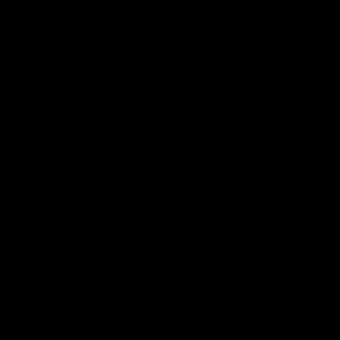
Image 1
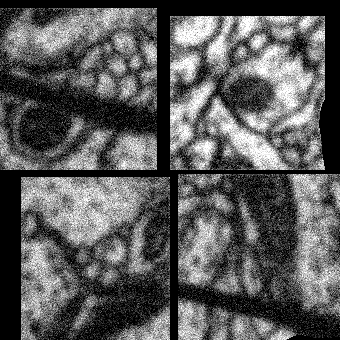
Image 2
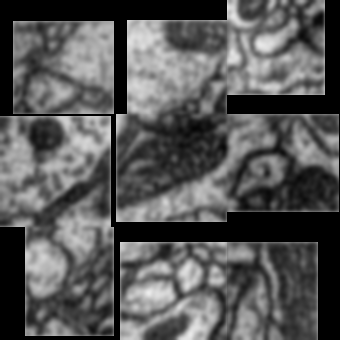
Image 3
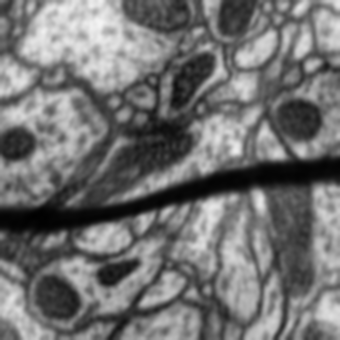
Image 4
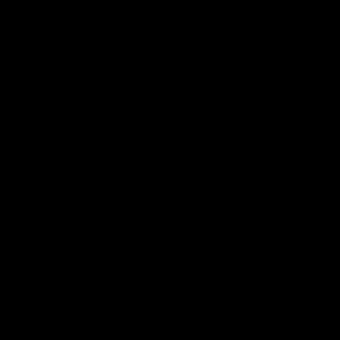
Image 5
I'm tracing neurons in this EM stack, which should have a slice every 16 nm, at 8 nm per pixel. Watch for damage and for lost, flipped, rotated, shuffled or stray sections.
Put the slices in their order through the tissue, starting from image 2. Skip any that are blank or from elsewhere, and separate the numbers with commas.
2, 4, 3

